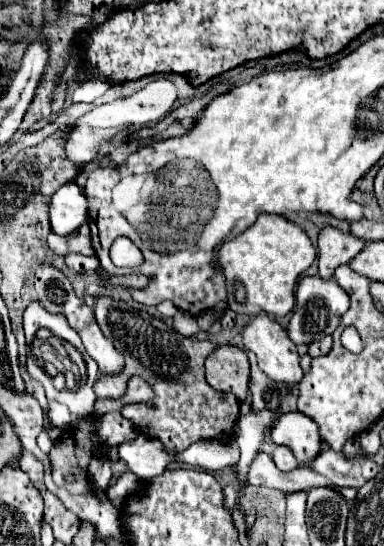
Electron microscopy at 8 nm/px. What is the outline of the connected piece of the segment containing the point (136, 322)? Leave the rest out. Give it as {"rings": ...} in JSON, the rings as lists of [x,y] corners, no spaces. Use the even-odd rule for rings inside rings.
{"rings":[[[105,294],[95,298],[93,314],[97,318],[103,336],[107,336],[109,342],[125,358],[125,368],[119,374],[99,376],[99,380],[93,386],[97,396],[109,396],[109,398],[121,396],[127,380],[133,374],[137,374],[153,388],[155,398],[151,402],[125,404],[121,414],[131,422],[135,422],[135,426],[145,436],[161,440],[167,450],[187,448],[197,440],[213,440],[213,438],[225,440],[233,436],[231,432],[239,416],[239,400],[233,394],[211,390],[211,386],[207,386],[203,370],[205,358],[213,352],[215,344],[207,340],[199,342],[187,338],[185,346],[185,338],[179,336],[179,332],[175,332],[163,320],[157,320],[155,316],[137,310],[129,302],[113,300]]]}

